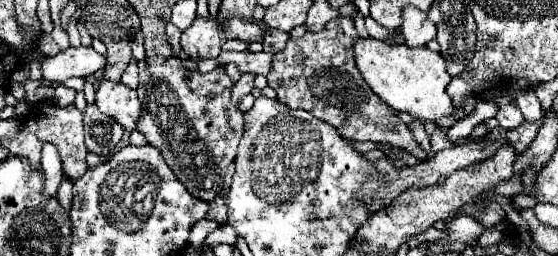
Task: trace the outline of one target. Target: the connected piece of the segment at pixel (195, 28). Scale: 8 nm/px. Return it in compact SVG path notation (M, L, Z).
M196 16L192 26L182 32L180 46L192 58L216 58L220 54L220 46L230 38L244 42L262 42L262 30L258 26L244 26L238 18L230 18L220 24L210 16Z

